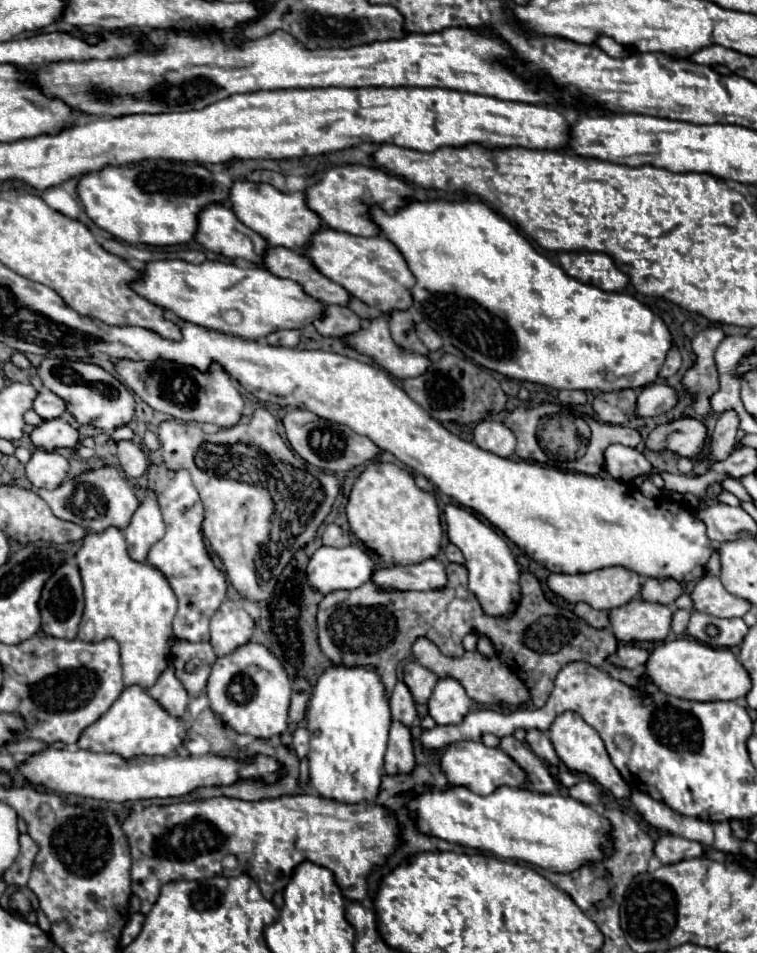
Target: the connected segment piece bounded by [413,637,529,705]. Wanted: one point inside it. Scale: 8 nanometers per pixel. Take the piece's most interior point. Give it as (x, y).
(486, 681)

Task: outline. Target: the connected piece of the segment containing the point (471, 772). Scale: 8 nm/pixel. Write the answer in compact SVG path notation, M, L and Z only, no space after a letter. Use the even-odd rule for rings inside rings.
M461 741L449 745L441 755L441 771L447 777L447 785L465 785L477 795L489 795L497 787L521 787L527 781L525 771L501 749L485 747L481 741Z

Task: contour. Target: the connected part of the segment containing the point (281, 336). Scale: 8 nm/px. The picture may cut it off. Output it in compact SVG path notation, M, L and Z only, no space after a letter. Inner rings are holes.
M275 331L265 337L265 343L295 349L299 345L299 335L301 335L301 331Z

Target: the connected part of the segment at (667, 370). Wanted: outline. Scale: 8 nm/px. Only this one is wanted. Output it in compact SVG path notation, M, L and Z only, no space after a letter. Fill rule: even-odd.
M671 347L659 375L661 375L661 377L671 377L671 375L675 375L675 373L679 371L679 367L681 367L681 353L679 353L677 347Z

